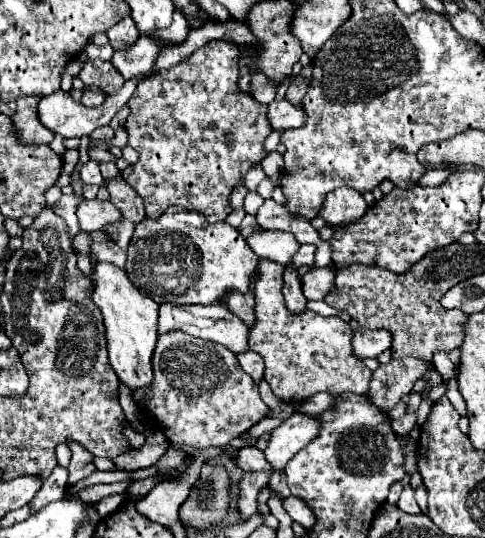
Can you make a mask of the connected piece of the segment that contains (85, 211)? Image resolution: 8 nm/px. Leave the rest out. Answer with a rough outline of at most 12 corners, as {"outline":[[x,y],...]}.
{"outline":[[84,200],[78,206],[80,228],[100,230],[118,222],[110,202]]}

